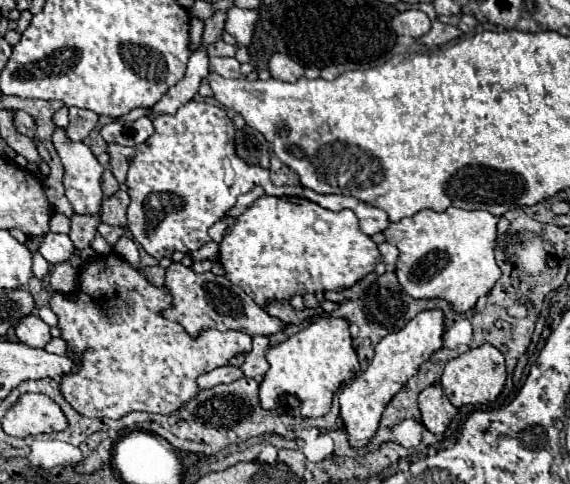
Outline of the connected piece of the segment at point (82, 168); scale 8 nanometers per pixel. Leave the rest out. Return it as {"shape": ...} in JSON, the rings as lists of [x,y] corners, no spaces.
{"shape":[[[55,128],[51,142],[61,158],[63,164],[63,186],[65,186],[65,196],[71,202],[74,213],[79,215],[93,215],[100,211],[103,202],[103,192],[101,192],[101,174],[105,168],[99,164],[97,156],[85,146],[83,142],[73,142],[67,138],[67,132],[63,128]]]}

